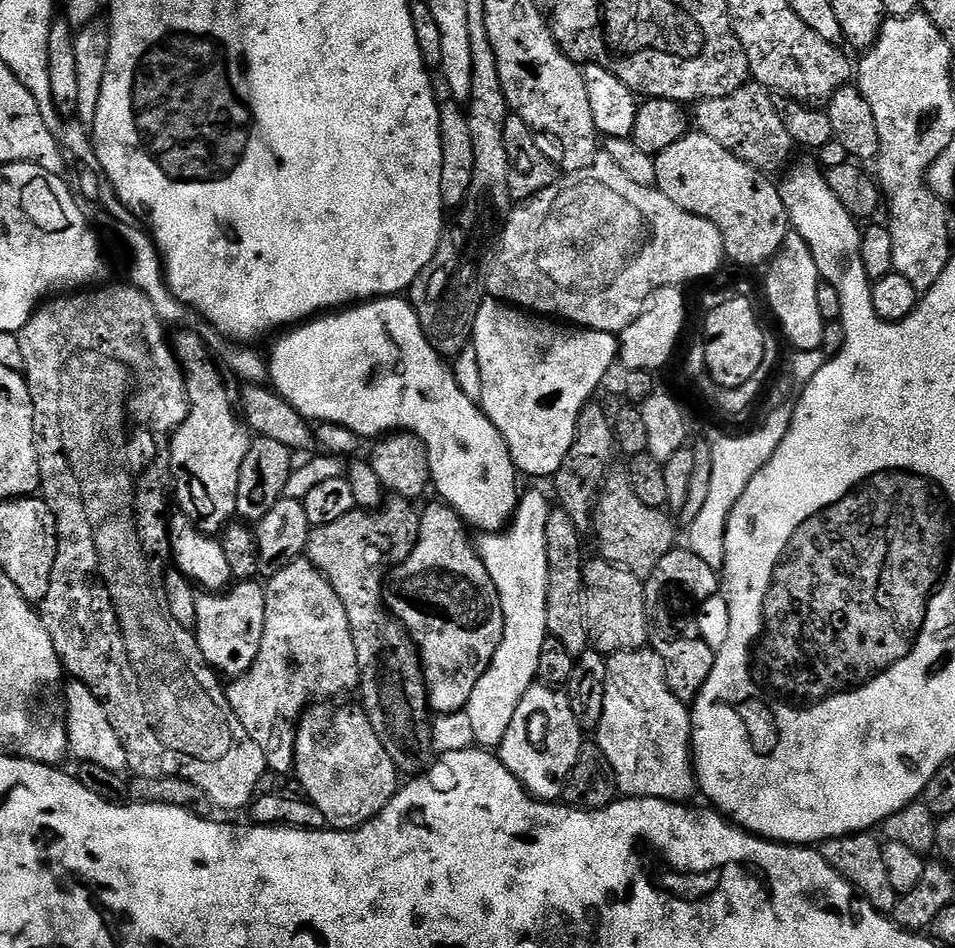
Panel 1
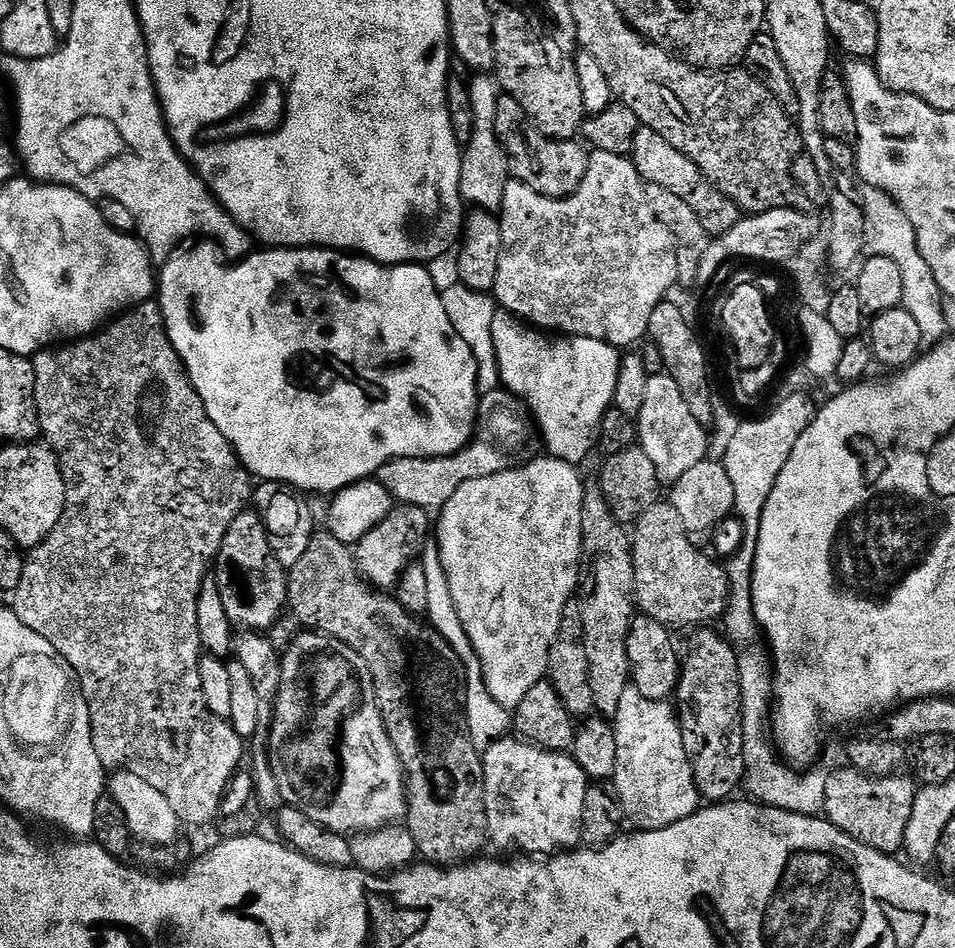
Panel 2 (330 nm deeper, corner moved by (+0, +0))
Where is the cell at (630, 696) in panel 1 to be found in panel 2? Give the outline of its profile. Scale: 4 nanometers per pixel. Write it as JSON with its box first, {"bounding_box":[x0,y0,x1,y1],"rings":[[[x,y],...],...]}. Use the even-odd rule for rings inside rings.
{"bounding_box":[614,686,702,832],"rings":[[[629,686],[626,694],[622,694],[622,702],[614,718],[614,727],[618,738],[618,766],[614,783],[625,817],[631,823],[633,820],[636,823],[633,825],[637,829],[645,832],[662,830],[700,811],[702,797],[694,782],[694,770],[690,766],[690,758],[686,758],[686,746],[682,746],[680,717],[668,700],[651,700],[646,698],[646,694],[641,694],[637,688]]]}

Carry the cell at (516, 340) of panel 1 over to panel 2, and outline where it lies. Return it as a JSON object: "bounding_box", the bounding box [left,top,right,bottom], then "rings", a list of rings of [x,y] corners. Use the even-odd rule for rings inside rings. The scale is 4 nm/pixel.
{"bounding_box":[494,310,621,465],"rings":[[[498,310],[494,314],[494,350],[498,354],[498,366],[500,367],[500,382],[503,387],[507,388],[513,396],[517,396],[519,400],[524,401],[528,405],[528,411],[534,421],[535,427],[538,429],[539,435],[542,437],[542,444],[546,447],[547,455],[552,456],[556,460],[561,460],[567,464],[583,465],[582,462],[591,454],[592,448],[597,447],[598,437],[600,435],[600,423],[602,418],[613,407],[616,398],[616,387],[618,386],[618,374],[620,373],[621,349],[615,348],[612,344],[607,344],[601,340],[594,338],[586,338],[585,336],[566,336],[563,334],[553,338],[551,335],[545,334],[543,331],[537,330],[533,325],[523,321],[519,316],[515,316],[513,312],[505,312]]]}

